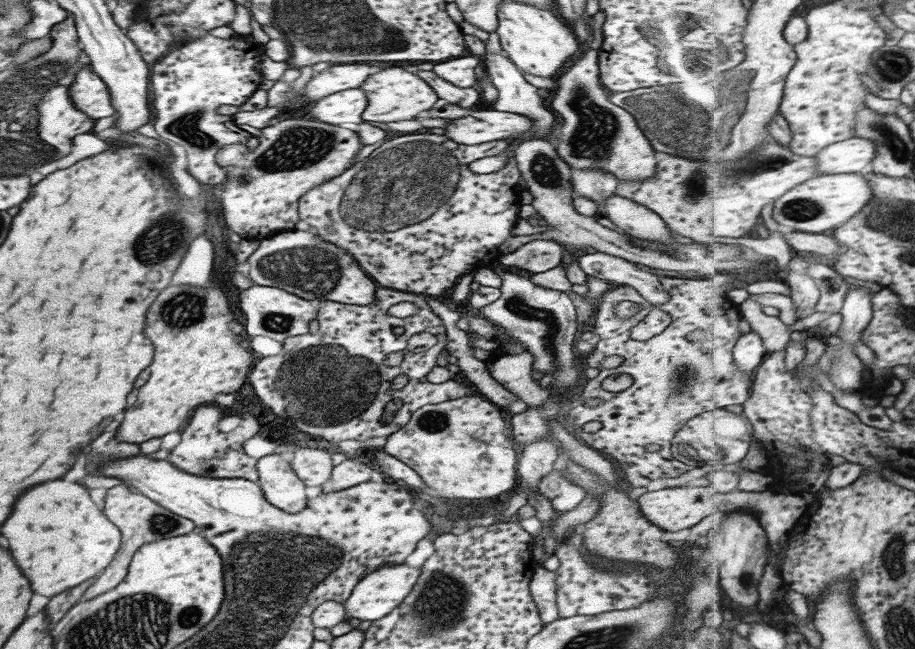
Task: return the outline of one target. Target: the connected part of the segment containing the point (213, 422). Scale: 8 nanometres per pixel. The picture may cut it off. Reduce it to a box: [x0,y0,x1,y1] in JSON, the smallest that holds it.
[166,404,259,482]

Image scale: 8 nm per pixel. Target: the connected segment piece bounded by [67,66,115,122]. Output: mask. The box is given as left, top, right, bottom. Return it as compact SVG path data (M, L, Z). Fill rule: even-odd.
M88 66L75 73L75 79L69 84L67 92L73 106L93 122L115 112L109 100L107 86Z

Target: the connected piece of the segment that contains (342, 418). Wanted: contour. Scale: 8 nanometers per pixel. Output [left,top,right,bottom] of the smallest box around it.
[247,287,468,446]

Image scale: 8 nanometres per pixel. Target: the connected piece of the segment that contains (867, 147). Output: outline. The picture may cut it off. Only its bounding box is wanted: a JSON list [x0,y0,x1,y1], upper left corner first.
[817,137,877,174]

